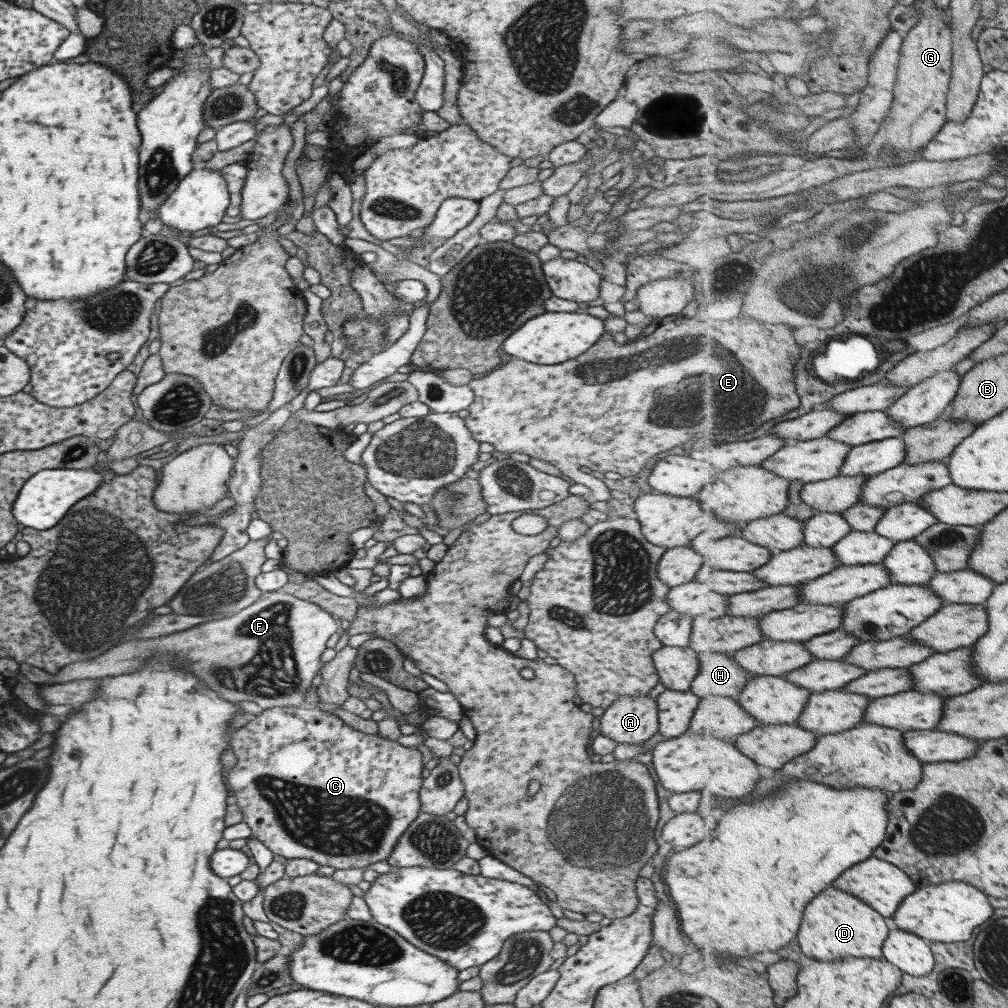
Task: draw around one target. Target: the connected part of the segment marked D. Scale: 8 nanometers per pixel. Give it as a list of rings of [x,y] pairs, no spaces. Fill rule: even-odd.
[[[831,885],[807,905],[807,916],[797,939],[801,951],[811,959],[835,961],[849,956],[883,959],[883,943],[890,929],[891,922],[870,904]]]

